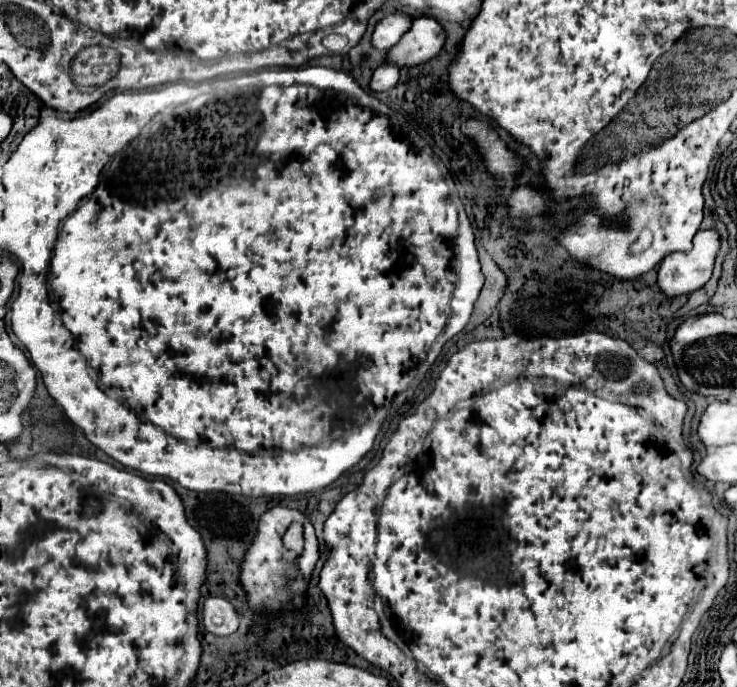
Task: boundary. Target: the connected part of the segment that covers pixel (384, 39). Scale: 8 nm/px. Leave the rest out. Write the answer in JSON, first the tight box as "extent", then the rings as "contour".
{"extent":[373,15,411,49],"contour":[[[389,15],[383,21],[377,23],[375,33],[373,33],[373,45],[377,49],[389,49],[393,47],[403,33],[407,33],[407,29],[411,29],[411,15]]]}

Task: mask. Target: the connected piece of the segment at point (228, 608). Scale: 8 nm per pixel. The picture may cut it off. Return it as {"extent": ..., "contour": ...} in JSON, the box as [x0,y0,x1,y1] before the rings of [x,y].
{"extent":[203,597,239,637],"contour":[[[211,597],[203,607],[203,625],[209,633],[217,637],[227,637],[237,631],[239,617],[233,605],[221,597]]]}

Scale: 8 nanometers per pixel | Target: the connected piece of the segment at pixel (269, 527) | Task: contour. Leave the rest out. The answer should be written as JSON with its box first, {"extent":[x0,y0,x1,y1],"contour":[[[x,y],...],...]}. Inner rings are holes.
{"extent":[241,507,319,611],"contour":[[[273,507],[269,509],[261,521],[259,521],[259,531],[257,537],[253,539],[251,549],[245,555],[245,563],[243,563],[243,571],[241,571],[241,583],[243,589],[249,595],[249,605],[253,609],[259,607],[267,607],[269,611],[281,611],[281,607],[289,607],[289,601],[293,599],[293,587],[295,581],[309,581],[311,573],[315,569],[315,563],[319,561],[319,549],[317,549],[317,537],[315,537],[315,529],[311,525],[311,521],[297,509],[289,509],[289,507]],[[293,521],[301,521],[305,527],[305,549],[299,557],[289,559],[287,549],[283,547],[283,533],[289,529],[289,525]]]}

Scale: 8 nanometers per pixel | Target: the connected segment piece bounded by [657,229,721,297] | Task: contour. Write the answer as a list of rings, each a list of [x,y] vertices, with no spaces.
[[[715,229],[697,231],[693,237],[693,249],[687,253],[671,253],[661,261],[659,267],[659,287],[669,295],[683,295],[701,289],[715,265],[715,257],[719,253],[721,239]]]

